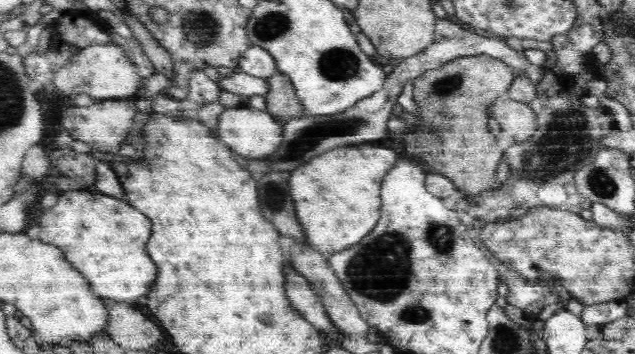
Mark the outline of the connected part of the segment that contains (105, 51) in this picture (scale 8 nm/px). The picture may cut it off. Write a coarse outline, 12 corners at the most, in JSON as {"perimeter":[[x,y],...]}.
{"perimeter":[[110,39],[78,49],[55,73],[57,91],[134,98],[140,75]]}

